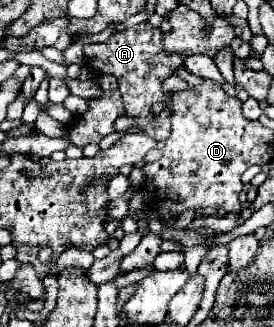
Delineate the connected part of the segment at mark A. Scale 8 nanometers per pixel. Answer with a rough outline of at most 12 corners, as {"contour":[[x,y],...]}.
{"contour":[[137,24],[83,48],[95,72],[113,74],[125,112],[165,140],[169,117],[151,104],[183,64],[165,54],[161,30]]}

